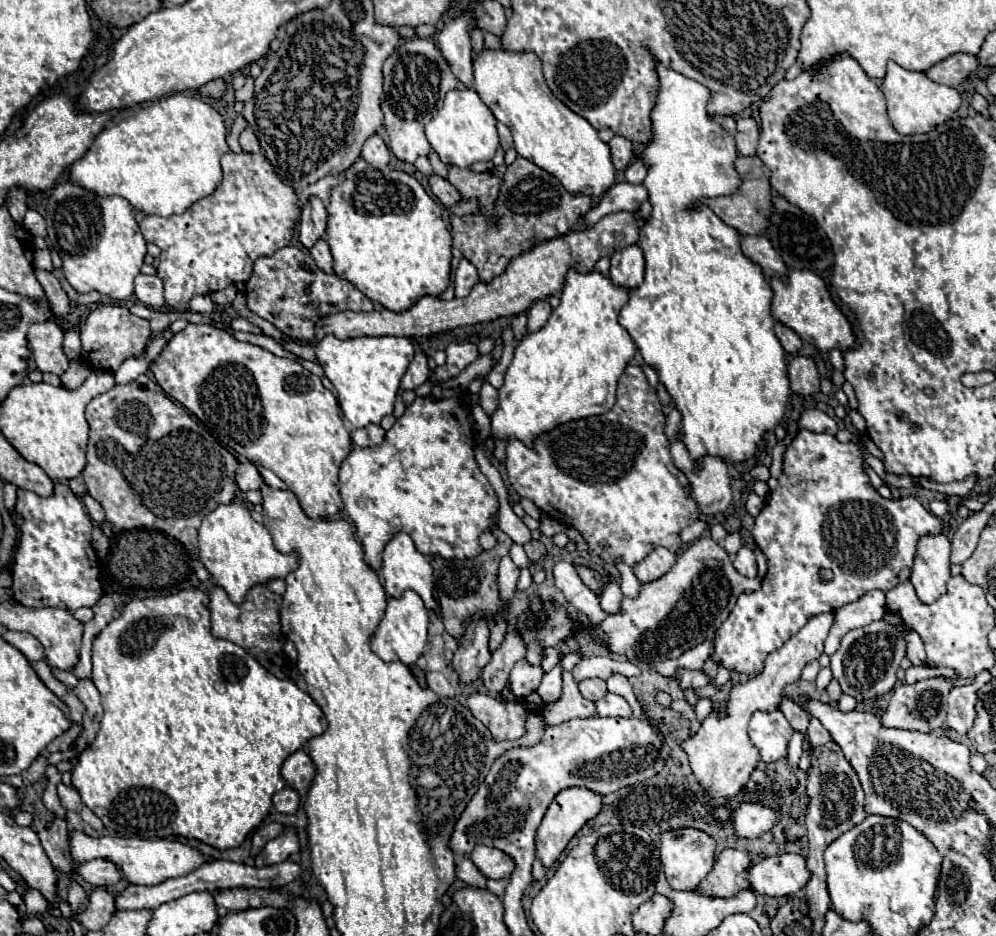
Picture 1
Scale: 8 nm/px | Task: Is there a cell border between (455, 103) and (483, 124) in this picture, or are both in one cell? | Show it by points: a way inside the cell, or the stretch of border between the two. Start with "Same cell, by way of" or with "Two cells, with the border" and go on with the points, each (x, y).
Same cell, by way of (469, 113)

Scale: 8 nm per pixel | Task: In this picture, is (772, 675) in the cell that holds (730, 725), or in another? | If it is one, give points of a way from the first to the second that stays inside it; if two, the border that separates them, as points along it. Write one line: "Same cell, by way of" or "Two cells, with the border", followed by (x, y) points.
Same cell, by way of (745, 697)

